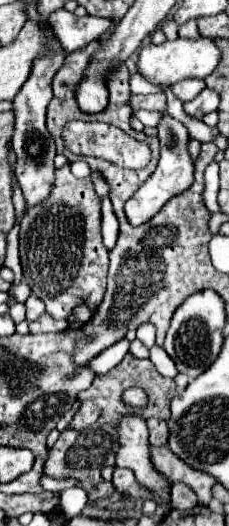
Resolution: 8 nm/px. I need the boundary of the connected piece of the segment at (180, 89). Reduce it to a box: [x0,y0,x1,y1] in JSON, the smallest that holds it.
[171,79,205,101]

